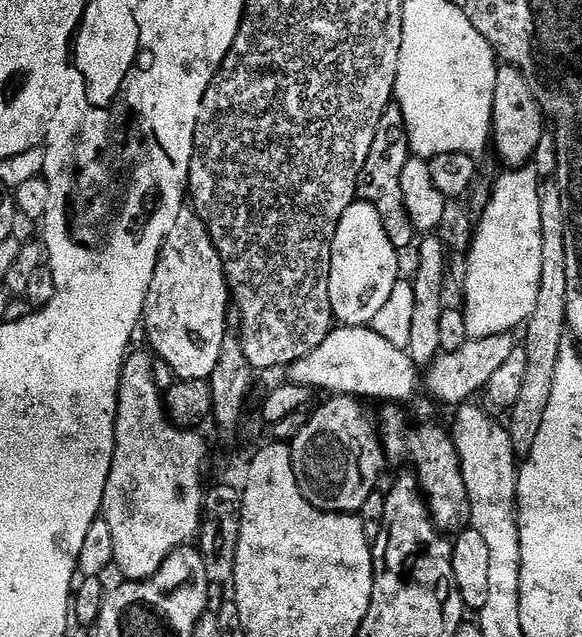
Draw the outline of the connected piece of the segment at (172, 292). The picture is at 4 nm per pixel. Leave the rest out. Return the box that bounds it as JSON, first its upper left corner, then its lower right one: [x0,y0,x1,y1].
[143,207,231,381]

